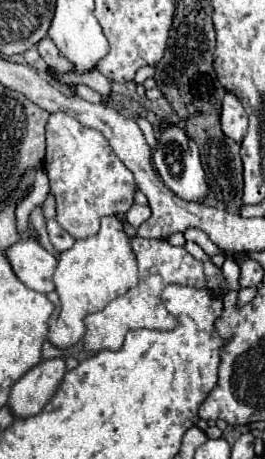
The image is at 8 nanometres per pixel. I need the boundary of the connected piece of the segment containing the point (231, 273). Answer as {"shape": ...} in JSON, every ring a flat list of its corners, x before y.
{"shape":[[225,259,222,266,222,272,229,290,240,290,239,277,240,277,240,267,233,260]]}

